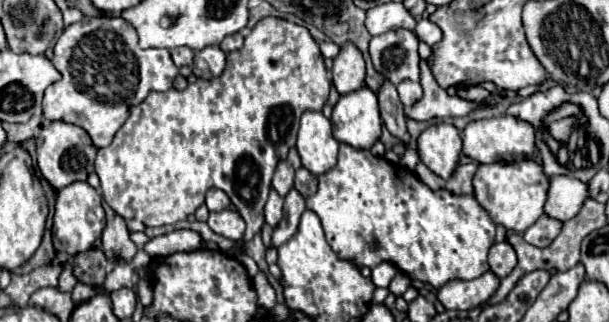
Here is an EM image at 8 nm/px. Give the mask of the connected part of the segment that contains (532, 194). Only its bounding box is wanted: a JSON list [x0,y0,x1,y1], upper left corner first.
[474,159,548,233]

